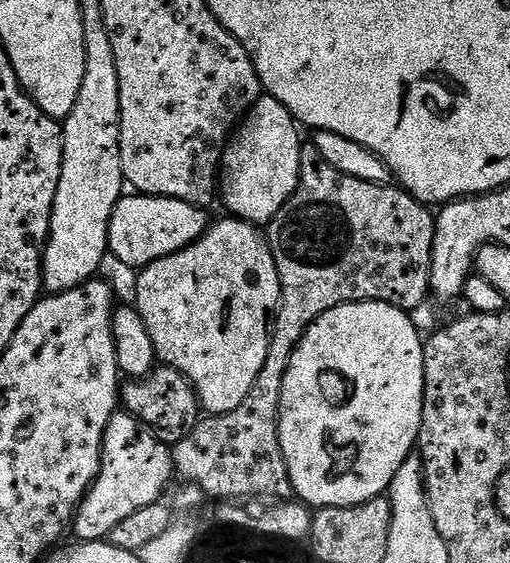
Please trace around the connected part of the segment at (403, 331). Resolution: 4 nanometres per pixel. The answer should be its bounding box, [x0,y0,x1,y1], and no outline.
[279,301,425,510]

